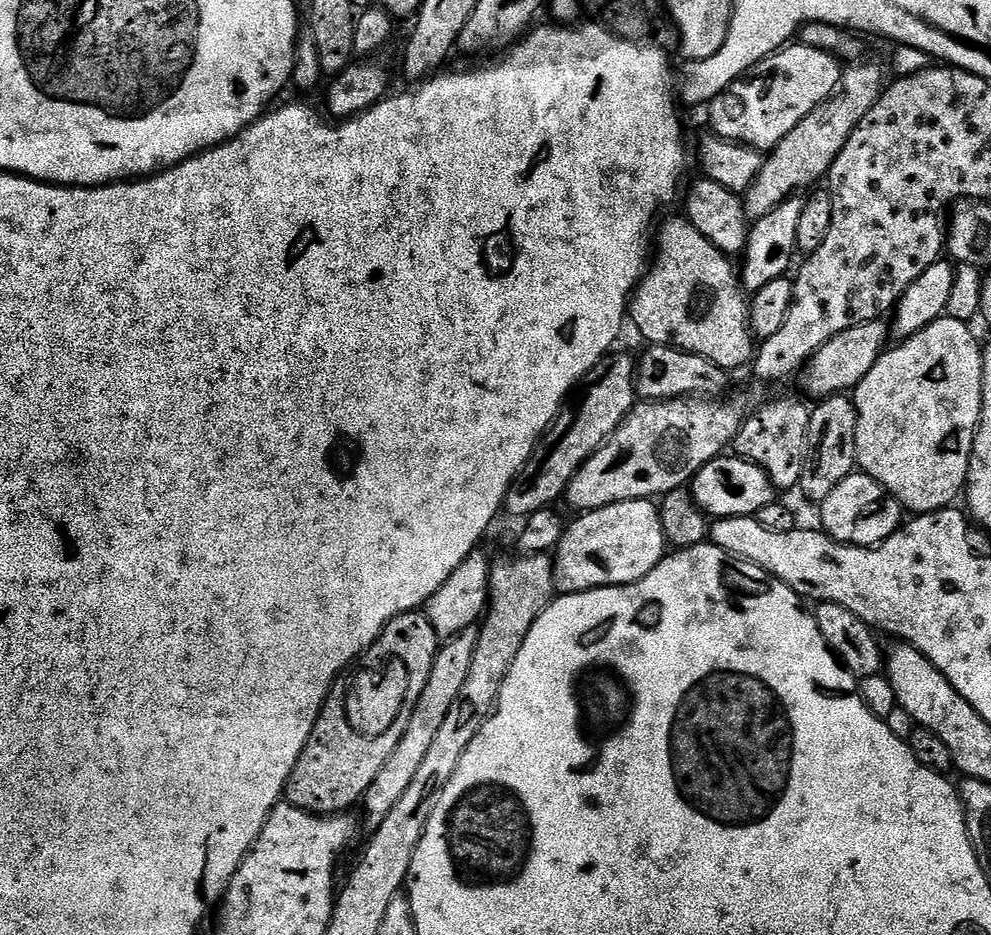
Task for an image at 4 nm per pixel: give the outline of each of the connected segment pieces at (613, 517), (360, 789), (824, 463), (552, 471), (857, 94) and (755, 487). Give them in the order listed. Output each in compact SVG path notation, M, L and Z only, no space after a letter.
M651 499L618 502L577 515L575 519L565 527L554 549L552 569L557 593L589 592L595 588L633 584L650 574L666 555L660 509Z
M335 684L318 714L318 722L314 722L314 730L294 766L292 776L288 779L286 789L287 803L298 806L307 812L315 812L317 816L334 816L347 813L361 803L364 791L374 782L378 770L386 763L386 758L394 754L394 746L398 746L398 738L406 731L406 724L396 724L392 732L381 731L377 736L363 736L363 731L348 732L348 724L344 724L344 715L348 712L340 712L340 696L348 696L344 693L344 684Z
M847 395L825 396L819 401L817 408L810 411L810 426L808 427L808 441L806 442L806 454L802 462L802 478L798 485L799 491L804 491L804 496L813 502L819 502L826 498L826 494L834 491L834 486L842 482L853 472L857 471L856 463L856 431L858 430L858 418L856 417L855 403Z
M613 351L590 370L586 379L573 391L560 409L560 415L544 434L543 440L532 451L526 466L504 499L503 511L512 516L527 518L538 510L553 507L556 499L568 491L574 474L618 430L618 426L632 413L638 403L636 394L636 365L628 352Z
M874 64L845 67L840 74L838 91L826 102L822 102L817 108L810 110L810 114L806 114L806 118L802 118L802 122L798 122L798 126L794 126L794 130L790 130L790 134L786 134L786 138L782 138L782 142L778 142L778 146L767 153L760 171L760 177L750 185L747 192L743 193L742 196L744 208L748 211L749 221L755 222L758 218L770 214L770 210L774 210L774 206L778 206L789 196L803 193L803 188L809 187L808 189L811 189L816 186L811 186L811 184L816 184L819 180L823 181L827 177L834 158L838 158L838 154L846 146L850 134L854 134L854 130L865 117L865 114L869 112L870 107L877 102L885 86L886 79L884 80L882 70Z
M721 454L706 462L706 466L702 466L702 470L698 470L692 477L690 491L699 508L712 518L755 516L758 510L762 510L762 506L770 506L778 500L778 490L765 472L754 462L735 454Z

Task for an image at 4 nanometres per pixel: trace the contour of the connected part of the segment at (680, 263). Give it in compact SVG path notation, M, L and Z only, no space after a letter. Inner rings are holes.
M683 215L672 216L664 225L662 224L659 225L658 233L654 238L654 259L651 261L650 267L645 271L643 279L640 280L640 285L636 287L635 292L630 297L631 327L633 324L640 331L641 338L648 340L644 342L649 345L661 344L667 348L677 348L679 352L689 352L695 356L701 356L710 362L714 362L717 368L733 370L732 368L740 368L743 364L744 367L751 365L754 359L754 335L749 322L750 300L740 283L737 269L735 267L732 269L733 261L725 256L722 250L718 250L718 246L714 246L706 238L702 238L702 234L698 234L698 230L694 230L692 223Z

